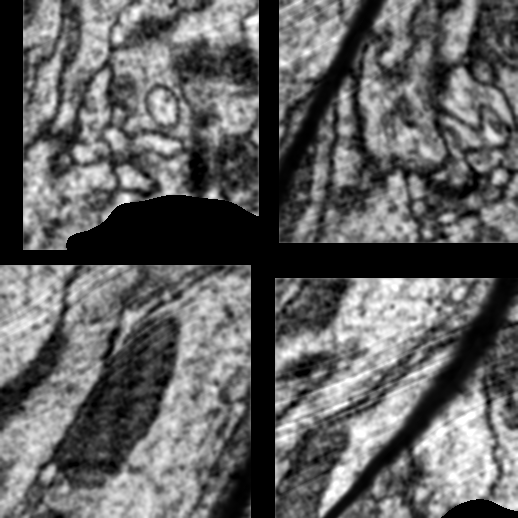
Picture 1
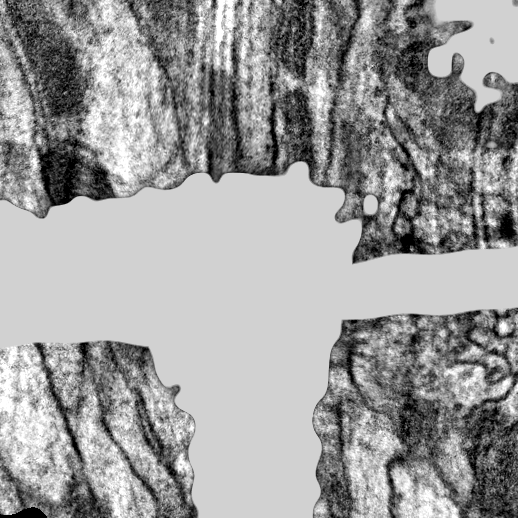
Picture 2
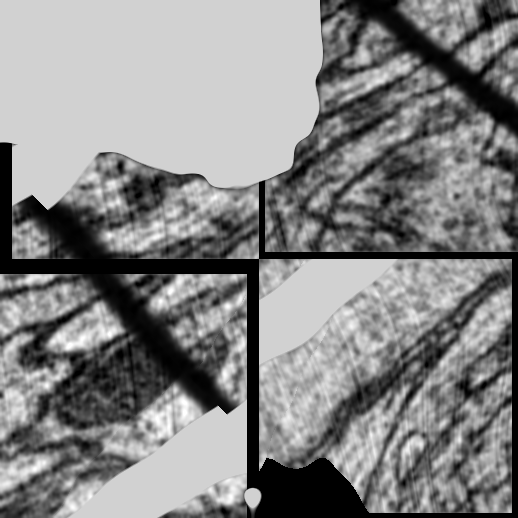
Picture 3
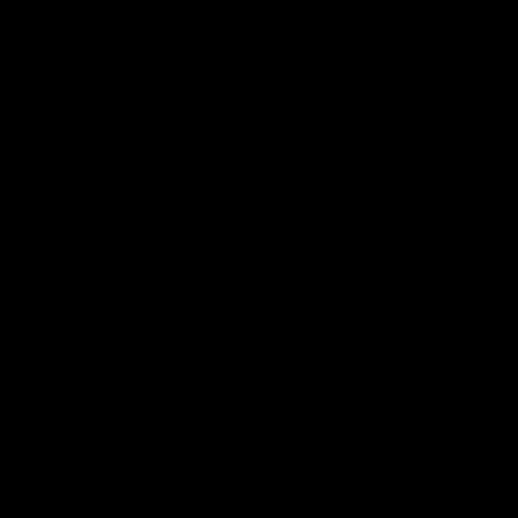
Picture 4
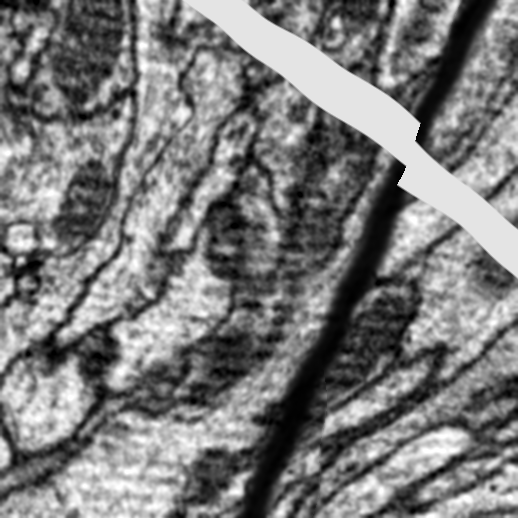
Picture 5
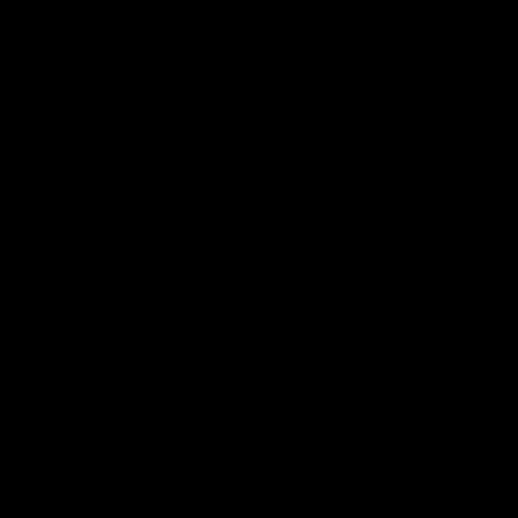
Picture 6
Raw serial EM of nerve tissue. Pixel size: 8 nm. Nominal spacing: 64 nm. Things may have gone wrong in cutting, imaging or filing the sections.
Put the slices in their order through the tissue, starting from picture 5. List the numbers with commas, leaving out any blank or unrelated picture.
5, 3, 1, 2

